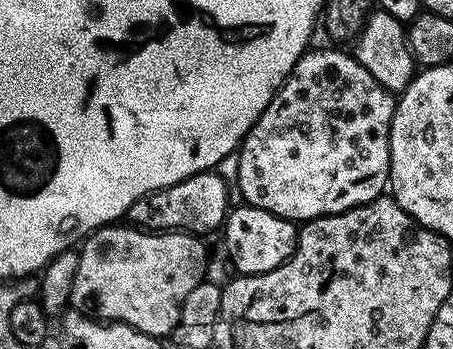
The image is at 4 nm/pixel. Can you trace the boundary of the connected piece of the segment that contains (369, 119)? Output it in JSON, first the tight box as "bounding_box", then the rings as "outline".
{"bounding_box":[235,48,397,224],"outline":[[[310,48],[305,51],[305,55],[299,59],[293,66],[293,71],[289,73],[289,77],[286,78],[283,85],[277,90],[276,96],[271,100],[271,104],[267,104],[267,108],[259,116],[259,120],[255,120],[255,124],[245,133],[245,138],[241,141],[239,149],[236,151],[235,159],[237,158],[237,186],[241,189],[241,194],[246,203],[255,208],[263,208],[267,212],[271,212],[275,216],[280,218],[288,218],[297,224],[304,224],[310,222],[312,218],[319,218],[322,214],[341,214],[344,210],[350,210],[356,206],[362,206],[367,204],[371,200],[382,197],[386,193],[387,183],[389,180],[389,129],[391,128],[391,120],[393,119],[393,113],[397,107],[394,95],[390,91],[383,89],[375,80],[375,76],[371,76],[371,72],[367,72],[367,68],[363,68],[363,64],[357,62],[356,57],[352,53],[344,54],[344,49],[333,48],[337,50],[316,50],[316,48]]]}

